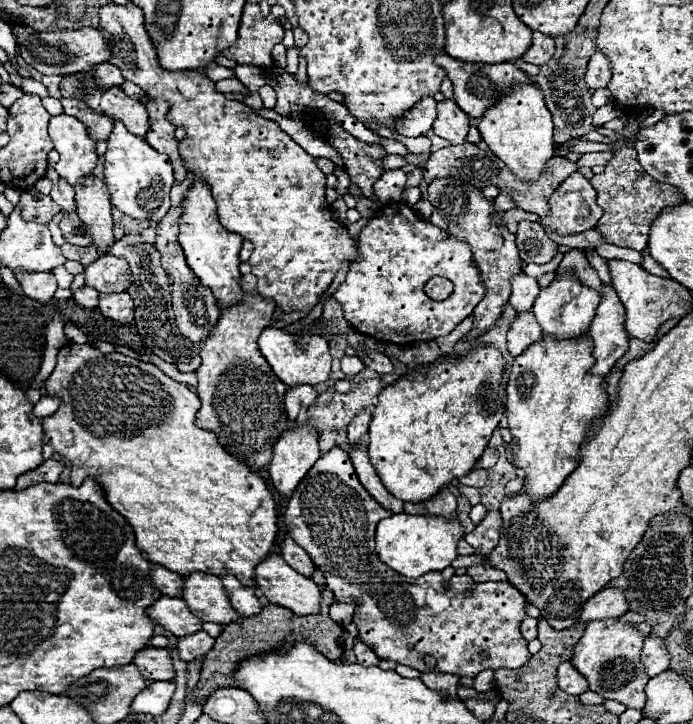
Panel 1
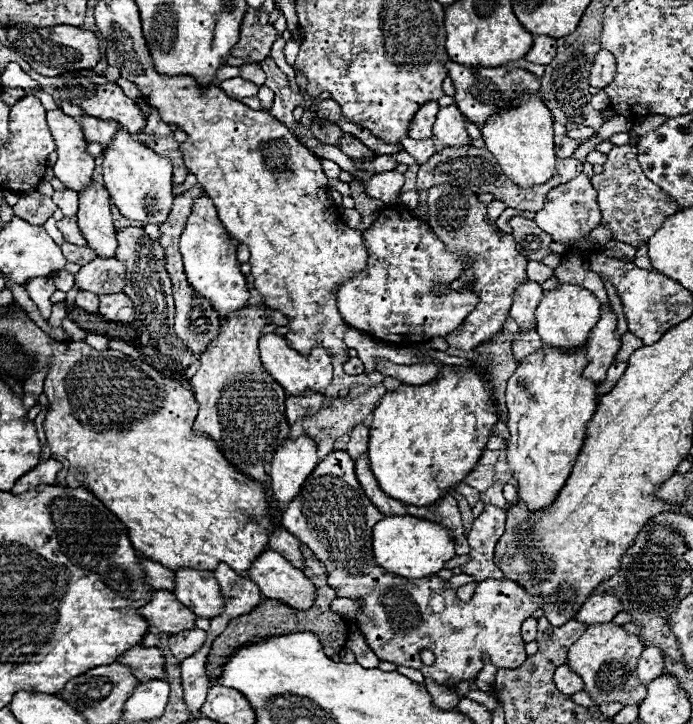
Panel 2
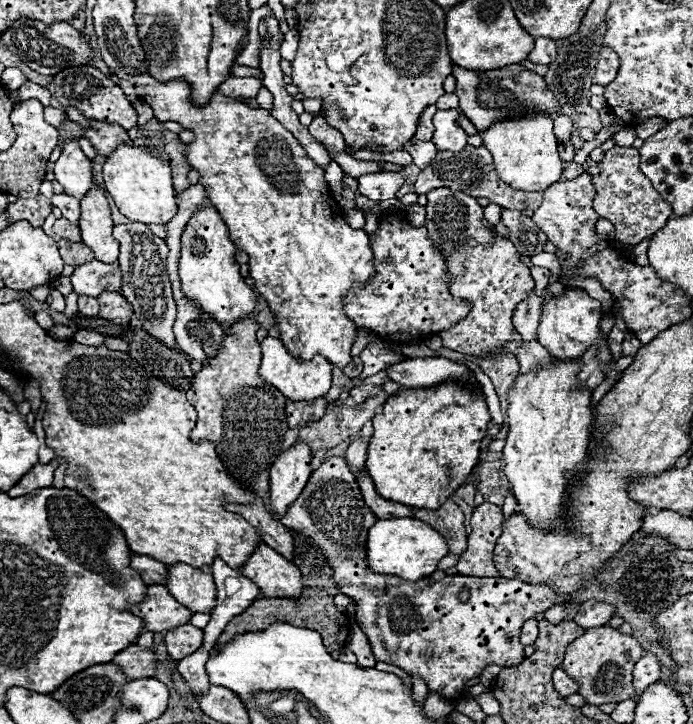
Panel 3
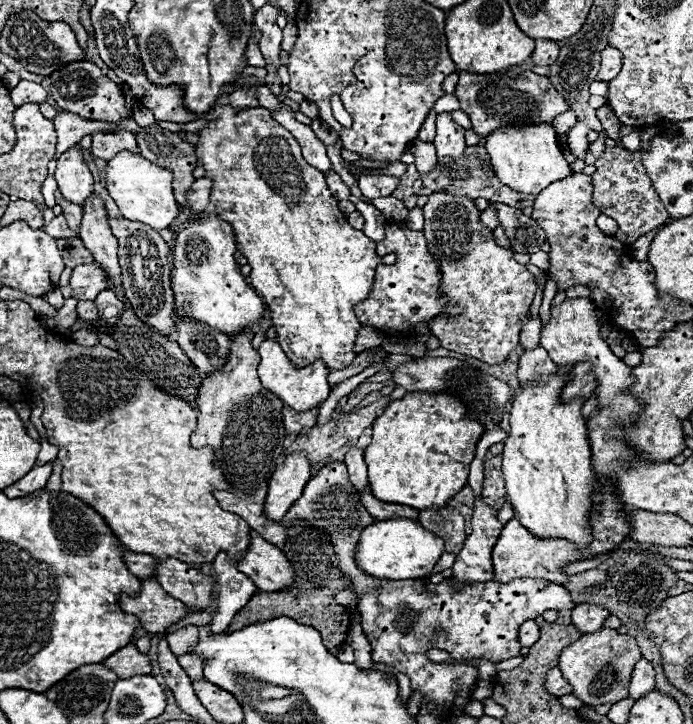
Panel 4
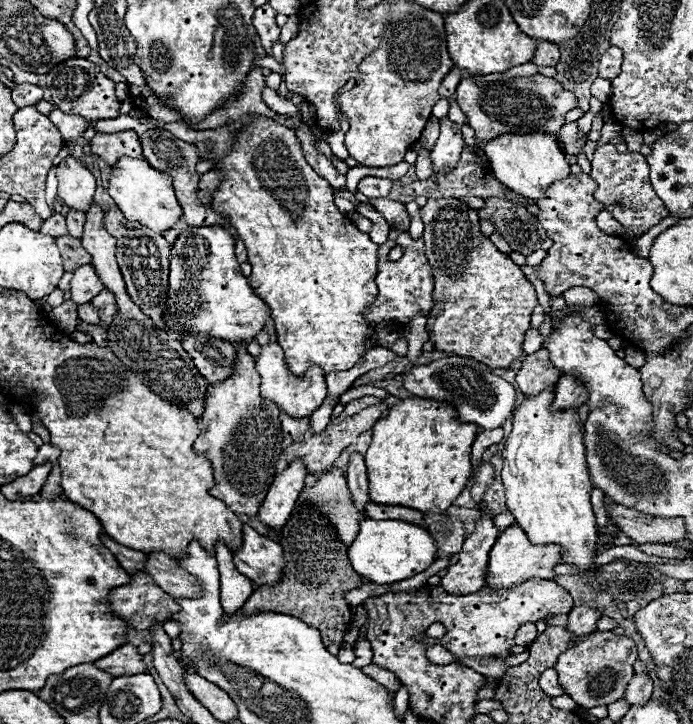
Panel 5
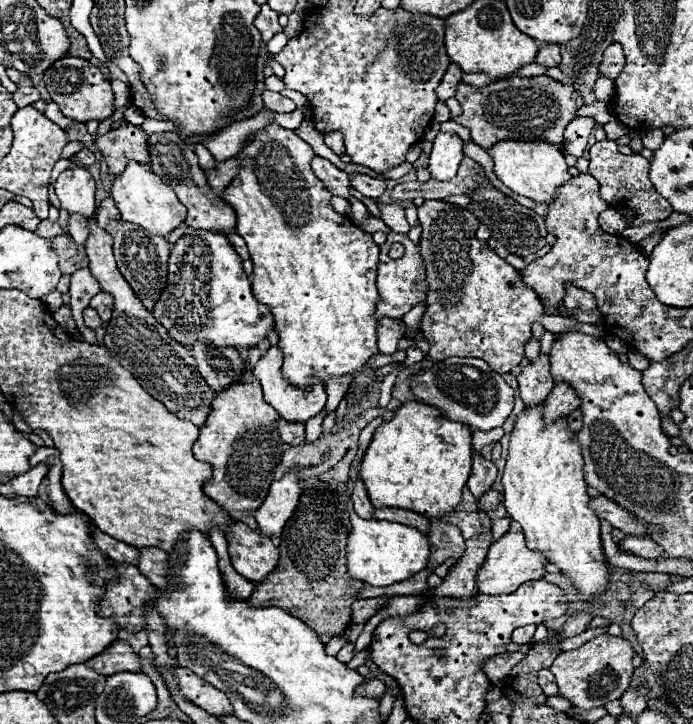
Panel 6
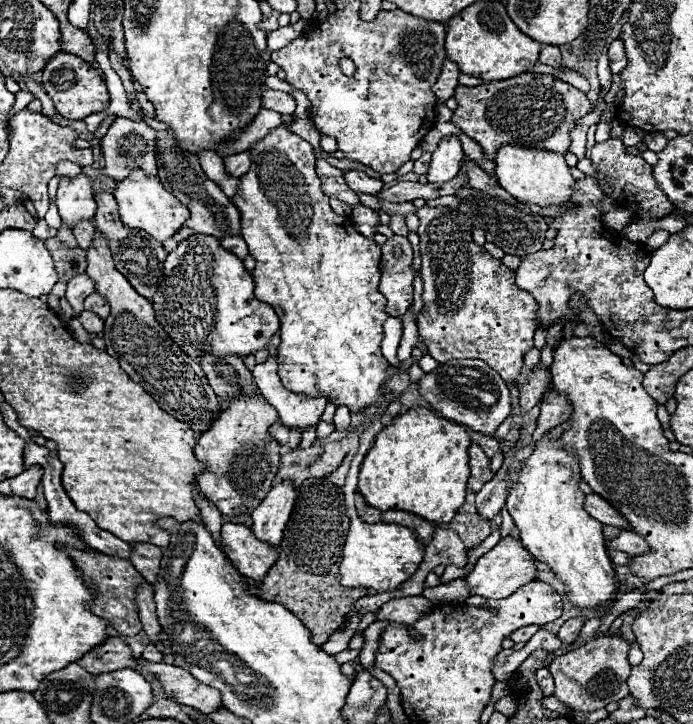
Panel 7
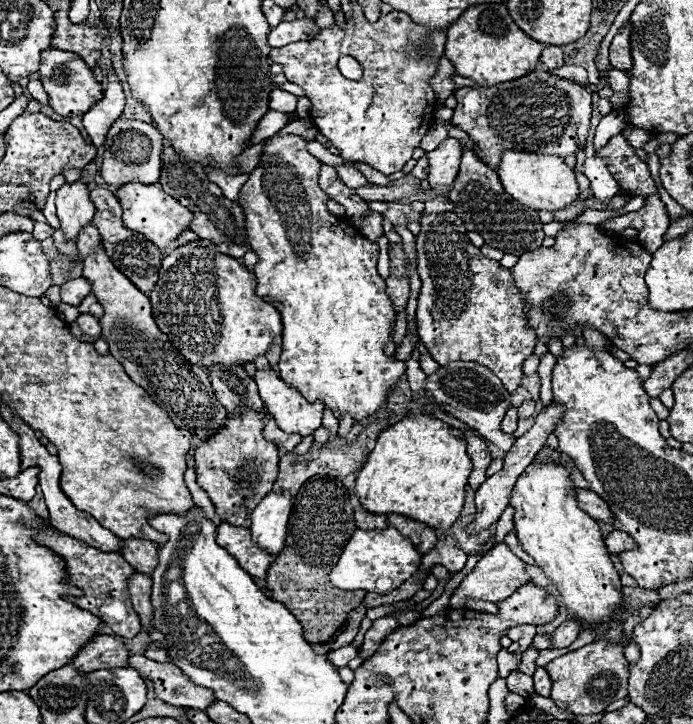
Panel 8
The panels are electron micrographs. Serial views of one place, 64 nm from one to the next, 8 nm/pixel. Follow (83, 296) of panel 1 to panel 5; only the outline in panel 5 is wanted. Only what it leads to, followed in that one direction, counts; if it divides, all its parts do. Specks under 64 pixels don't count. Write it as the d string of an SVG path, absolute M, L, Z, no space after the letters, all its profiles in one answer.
M88 302L88 304L82 304L78 306L78 318L82 322L88 322L88 324L100 324L100 318L98 318L98 310Z

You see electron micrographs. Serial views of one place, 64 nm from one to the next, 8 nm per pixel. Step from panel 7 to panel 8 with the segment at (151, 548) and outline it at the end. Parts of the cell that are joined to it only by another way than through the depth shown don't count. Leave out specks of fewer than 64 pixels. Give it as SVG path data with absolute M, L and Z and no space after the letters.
M128 538L124 540L124 550L122 556L130 562L130 566L140 572L150 576L154 572L154 566L158 564L158 546L150 540L140 540L140 538Z

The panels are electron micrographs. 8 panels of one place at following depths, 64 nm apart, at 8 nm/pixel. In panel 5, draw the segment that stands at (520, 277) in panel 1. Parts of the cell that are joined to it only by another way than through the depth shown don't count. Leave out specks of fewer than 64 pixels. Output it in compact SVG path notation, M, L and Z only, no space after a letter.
M530 328L530 330L526 332L526 338L524 338L522 348L524 348L524 352L526 352L526 354L534 354L536 350L540 350L540 348L542 348L542 342L544 342L544 338L542 338L540 330Z

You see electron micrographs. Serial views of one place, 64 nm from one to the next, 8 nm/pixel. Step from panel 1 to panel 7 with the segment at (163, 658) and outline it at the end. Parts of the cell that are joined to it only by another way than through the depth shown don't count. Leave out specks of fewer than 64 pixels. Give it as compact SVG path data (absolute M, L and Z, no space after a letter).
M114 636L88 652L82 660L78 660L78 664L82 664L92 674L108 674L120 668L136 668L136 658L124 640Z

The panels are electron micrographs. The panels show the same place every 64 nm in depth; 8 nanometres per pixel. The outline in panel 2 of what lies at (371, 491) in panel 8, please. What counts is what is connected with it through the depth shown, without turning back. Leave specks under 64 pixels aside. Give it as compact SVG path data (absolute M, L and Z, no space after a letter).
M442 366L438 378L432 382L420 386L400 384L382 396L382 402L372 414L368 458L380 488L390 498L414 506L428 506L438 502L446 490L460 484L472 472L500 416L496 388L490 380L484 382L484 378L488 380L492 376L482 366Z

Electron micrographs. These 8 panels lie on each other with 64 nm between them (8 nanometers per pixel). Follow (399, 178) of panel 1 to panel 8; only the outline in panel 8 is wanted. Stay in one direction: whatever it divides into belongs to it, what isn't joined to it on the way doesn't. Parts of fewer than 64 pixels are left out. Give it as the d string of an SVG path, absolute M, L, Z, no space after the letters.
M340 166L340 168L336 168L338 170L338 176L342 178L342 182L346 184L346 186L350 186L352 190L358 190L358 186L372 186L368 180L366 180L366 176L362 174L362 172L358 172L356 168L352 168L352 166Z

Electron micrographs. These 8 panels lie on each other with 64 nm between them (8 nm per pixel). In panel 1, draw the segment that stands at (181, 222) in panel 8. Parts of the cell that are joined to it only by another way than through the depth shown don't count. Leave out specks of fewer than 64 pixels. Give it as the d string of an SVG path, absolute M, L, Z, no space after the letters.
M114 120L114 130L110 134L108 150L104 154L104 180L112 194L112 204L124 214L138 218L160 222L164 214L170 210L170 188L174 186L172 164L166 154L158 154L144 138L138 138L126 130L122 122Z

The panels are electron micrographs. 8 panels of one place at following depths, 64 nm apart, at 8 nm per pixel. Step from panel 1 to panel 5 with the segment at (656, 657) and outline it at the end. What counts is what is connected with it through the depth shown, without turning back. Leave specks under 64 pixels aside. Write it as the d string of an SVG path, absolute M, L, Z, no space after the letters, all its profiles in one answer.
M636 660L634 670L636 670L636 674L630 680L630 684L626 688L626 696L624 696L632 706L646 704L650 700L650 696L652 696L652 686L654 686L652 678L650 678L650 672L648 672L648 668L646 668L646 664L642 660Z

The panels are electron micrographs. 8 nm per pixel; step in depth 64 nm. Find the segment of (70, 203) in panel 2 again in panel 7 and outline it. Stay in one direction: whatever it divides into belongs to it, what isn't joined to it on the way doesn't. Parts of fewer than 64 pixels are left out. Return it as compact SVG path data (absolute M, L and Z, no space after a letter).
M82 220L82 222L76 222L74 228L72 228L74 236L76 236L76 242L80 248L88 248L90 242L92 242L92 236L94 236L94 224L90 220Z

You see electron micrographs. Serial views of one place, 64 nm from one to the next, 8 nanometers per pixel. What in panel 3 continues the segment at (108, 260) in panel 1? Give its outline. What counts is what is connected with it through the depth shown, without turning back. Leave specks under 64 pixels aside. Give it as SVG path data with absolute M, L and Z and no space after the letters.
M100 260L86 262L74 270L72 286L78 294L98 296L106 290L120 290L122 288L122 272L118 264L106 264Z

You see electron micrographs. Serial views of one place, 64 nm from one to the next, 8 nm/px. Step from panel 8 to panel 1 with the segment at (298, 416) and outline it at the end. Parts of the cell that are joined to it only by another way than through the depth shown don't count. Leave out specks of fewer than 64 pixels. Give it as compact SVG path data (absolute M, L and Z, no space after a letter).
M264 328L260 338L258 338L258 346L264 354L264 358L268 360L268 364L272 366L274 374L290 388L298 386L298 384L310 384L310 386L316 386L316 384L322 384L330 378L330 362L332 362L332 356L330 356L330 350L328 350L328 342L326 338L322 338L320 334L302 334L302 346L298 346L296 342L296 334L292 332L286 332L286 330L280 330L280 328Z

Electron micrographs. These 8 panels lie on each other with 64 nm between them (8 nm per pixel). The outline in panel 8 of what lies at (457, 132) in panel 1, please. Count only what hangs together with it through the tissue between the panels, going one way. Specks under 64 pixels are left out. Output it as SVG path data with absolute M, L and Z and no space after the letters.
M446 138L434 152L428 154L428 158L430 158L430 172L428 172L430 186L440 186L440 184L450 186L458 174L462 146L456 138Z

